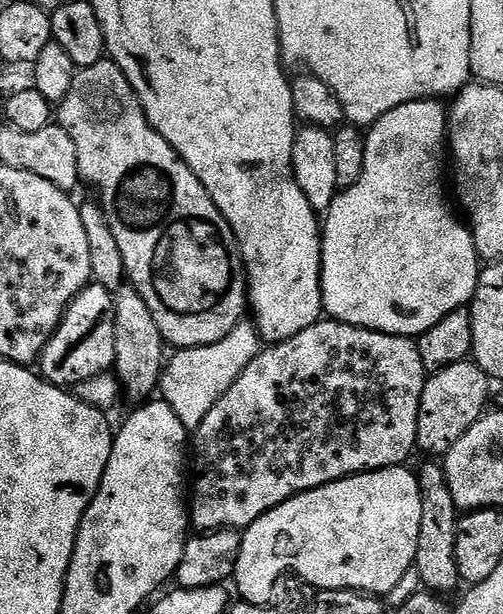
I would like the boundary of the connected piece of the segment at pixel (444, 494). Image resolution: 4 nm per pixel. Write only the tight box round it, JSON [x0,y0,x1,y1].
[415,461,459,593]

